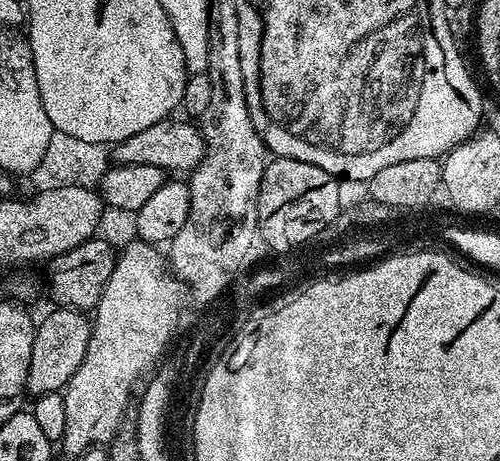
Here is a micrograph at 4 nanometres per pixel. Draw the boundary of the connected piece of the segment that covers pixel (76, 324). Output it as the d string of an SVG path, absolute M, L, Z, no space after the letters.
M57 308L45 321L36 325L31 346L31 366L27 389L34 397L48 392L61 392L65 383L79 370L83 354L87 354L87 342L93 333L93 325L86 313L76 308Z

